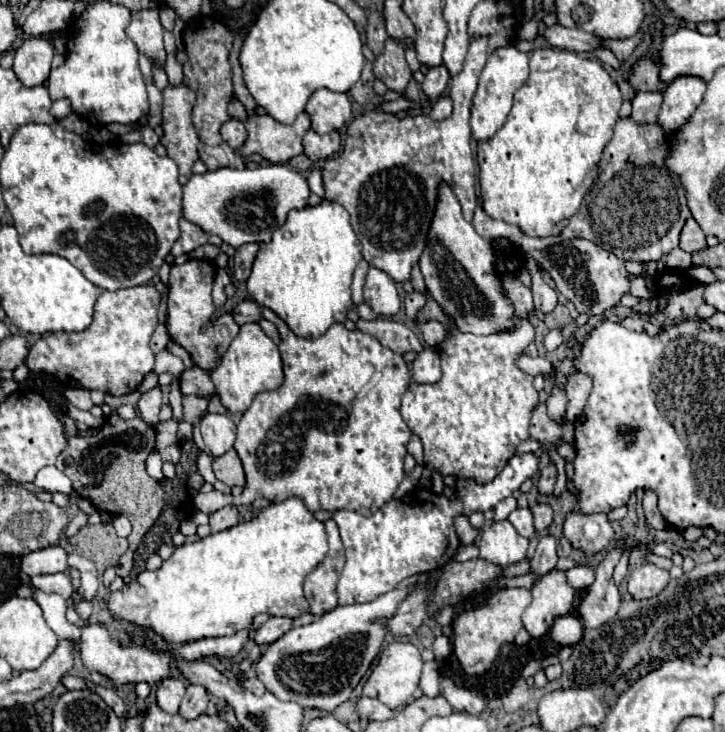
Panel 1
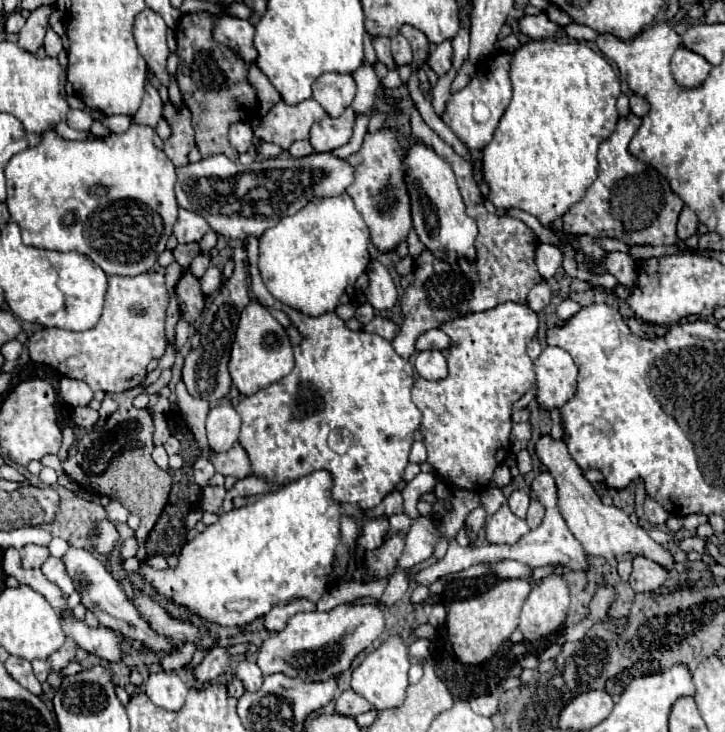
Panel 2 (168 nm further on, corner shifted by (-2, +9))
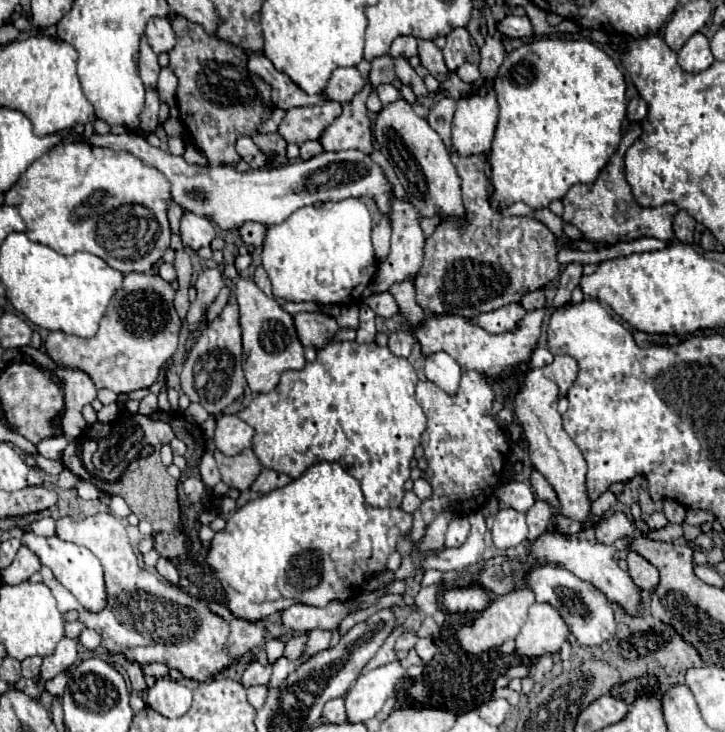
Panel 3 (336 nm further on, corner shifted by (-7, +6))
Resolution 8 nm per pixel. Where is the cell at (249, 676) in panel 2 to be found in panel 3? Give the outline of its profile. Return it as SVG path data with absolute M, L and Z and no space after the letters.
M250 686L246 688L246 694L248 694L248 702L254 706L254 708L260 708L266 700L266 692L268 688L266 686Z

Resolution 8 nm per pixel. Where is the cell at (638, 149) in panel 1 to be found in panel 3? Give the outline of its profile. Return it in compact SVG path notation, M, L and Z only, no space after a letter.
M632 122L630 128L626 130L626 134L622 136L618 150L612 154L610 162L600 172L596 182L572 186L562 200L564 202L562 220L566 224L576 226L586 236L586 240L590 240L590 242L616 244L616 242L632 242L632 240L642 238L642 236L650 236L650 238L658 238L658 240L668 242L668 238L670 240L674 238L672 220L674 220L674 214L678 212L678 206L676 204L664 204L664 206L658 206L658 208L644 208L644 206L634 202L630 184L626 182L624 152L628 150L628 146L638 136L640 136L640 124Z

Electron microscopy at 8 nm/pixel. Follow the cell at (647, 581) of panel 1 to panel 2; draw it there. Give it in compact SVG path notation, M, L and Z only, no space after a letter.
M641 555L633 557L633 573L629 577L633 591L637 591L637 593L655 591L665 583L667 577L669 577L669 571L663 569L661 565L653 563Z

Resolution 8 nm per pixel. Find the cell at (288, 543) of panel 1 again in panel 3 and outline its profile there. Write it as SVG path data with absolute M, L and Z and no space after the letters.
M320 462L288 486L238 508L226 520L226 528L212 538L204 564L222 584L226 608L238 618L258 622L278 612L278 600L326 606L332 600L346 602L352 594L358 596L364 576L374 570L386 570L386 560L396 550L396 540L408 534L410 528L410 514L400 508L366 508L358 480L336 462Z

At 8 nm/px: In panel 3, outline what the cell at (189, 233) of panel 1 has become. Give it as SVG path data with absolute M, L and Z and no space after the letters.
M184 212L182 220L180 220L180 236L182 236L184 246L188 246L192 250L200 250L202 246L210 246L216 232L208 218L196 216L192 212Z

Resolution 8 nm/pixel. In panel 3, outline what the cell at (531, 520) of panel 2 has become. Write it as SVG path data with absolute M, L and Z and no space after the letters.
M536 500L536 504L526 512L526 522L528 522L528 540L536 540L548 526L550 520L550 508L546 502Z

